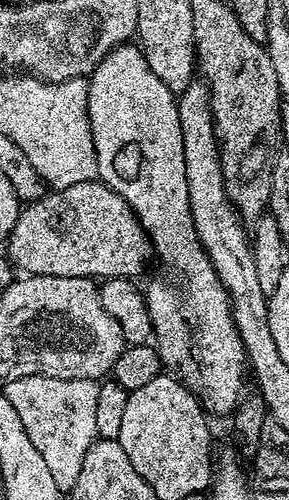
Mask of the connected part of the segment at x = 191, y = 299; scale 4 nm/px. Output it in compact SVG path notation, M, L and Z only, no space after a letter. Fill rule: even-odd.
M124 43L107 53L105 59L101 59L99 66L91 72L87 81L87 114L89 115L91 134L93 135L95 158L99 168L98 180L102 181L104 185L108 185L113 191L117 191L117 195L121 195L121 199L125 199L125 203L129 203L131 210L139 216L139 222L143 230L147 232L147 238L151 240L154 260L156 262L159 260L163 264L163 274L148 289L145 289L148 315L149 319L152 320L153 344L159 351L160 362L166 368L167 365L171 368L168 370L173 371L174 376L178 377L194 393L195 398L199 400L199 404L203 406L208 414L234 414L239 402L245 396L243 384L249 381L249 362L247 352L243 346L243 340L237 331L235 319L231 314L231 296L225 291L225 287L221 283L221 279L217 275L205 247L199 241L197 227L193 223L193 215L189 207L189 183L185 179L185 147L181 139L181 119L179 118L179 102L176 94L171 93L169 87L165 87L165 83L161 83L161 79L157 79L157 75L153 75L153 71L149 71L149 63L143 58L143 50L139 48L138 44Z

